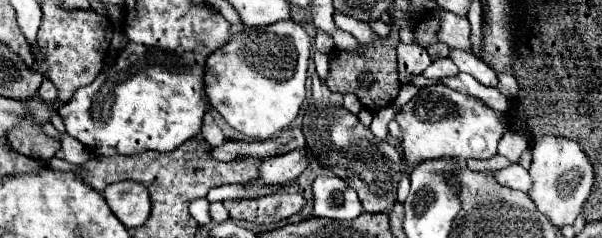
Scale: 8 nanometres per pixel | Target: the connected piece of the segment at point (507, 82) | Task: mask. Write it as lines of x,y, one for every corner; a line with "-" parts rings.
503,72
503,74
499,74
499,84
497,84
497,88
501,90
501,94
505,94
507,98
515,98
521,90
519,90
519,84
517,84
517,80
515,80
515,76
511,74
511,72

